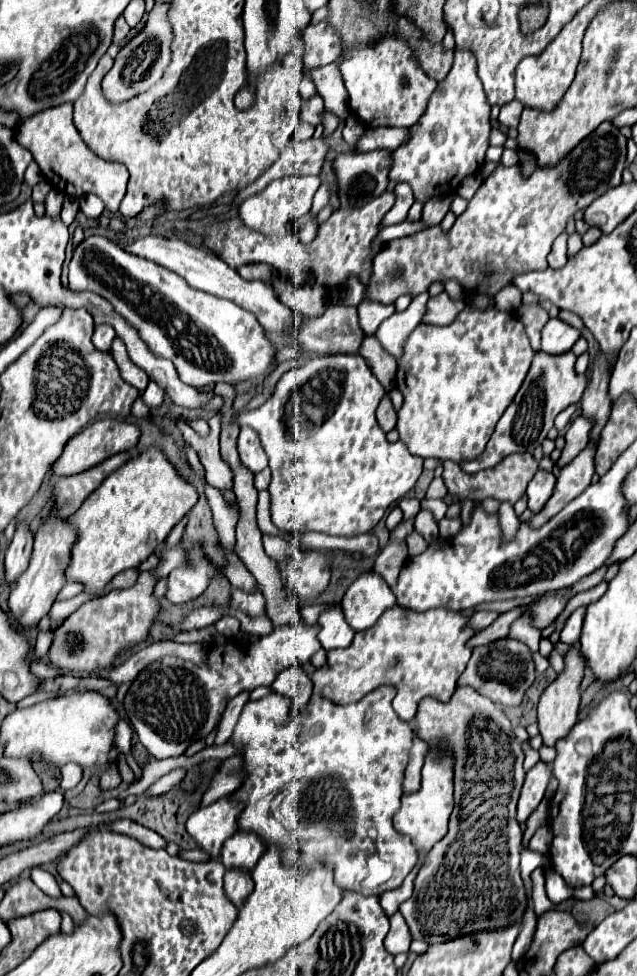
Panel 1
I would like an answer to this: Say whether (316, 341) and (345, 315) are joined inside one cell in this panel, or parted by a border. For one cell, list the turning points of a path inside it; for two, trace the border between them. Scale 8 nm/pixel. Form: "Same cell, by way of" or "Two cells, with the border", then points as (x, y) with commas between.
Same cell, by way of (335, 332)

